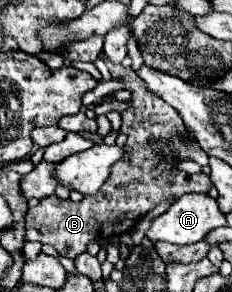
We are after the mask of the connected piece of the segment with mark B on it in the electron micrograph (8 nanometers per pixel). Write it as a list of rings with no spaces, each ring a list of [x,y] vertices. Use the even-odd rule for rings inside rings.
[[[106,61],[112,77],[124,79],[124,89],[132,91],[130,103],[134,109],[122,111],[122,127],[120,131],[128,135],[126,139],[126,157],[118,161],[112,169],[112,179],[106,183],[108,191],[100,195],[88,195],[82,201],[60,199],[56,195],[40,199],[40,203],[26,213],[26,241],[40,241],[42,245],[52,245],[58,255],[76,259],[86,251],[88,241],[98,237],[116,237],[134,229],[134,225],[148,215],[162,201],[174,203],[178,197],[186,193],[208,193],[212,183],[206,173],[184,173],[176,165],[182,161],[206,161],[208,155],[202,153],[202,147],[196,141],[186,137],[186,127],[182,125],[182,117],[178,117],[176,109],[170,109],[166,101],[146,89],[146,83],[130,69],[122,65],[110,65]],[[186,137],[186,139],[182,139]],[[122,179],[122,185],[120,185]],[[128,187],[128,191],[126,191]]]

